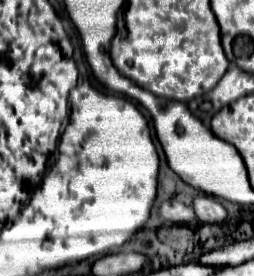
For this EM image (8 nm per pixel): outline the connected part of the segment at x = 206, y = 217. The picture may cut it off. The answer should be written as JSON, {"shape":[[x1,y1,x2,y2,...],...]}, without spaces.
{"shape":[[198,196,194,202,192,202,192,208,194,208,194,214,198,220,202,222,208,222,208,224,214,224,214,222,222,222,226,218,226,210,222,204,218,204,214,198,210,196]]}

